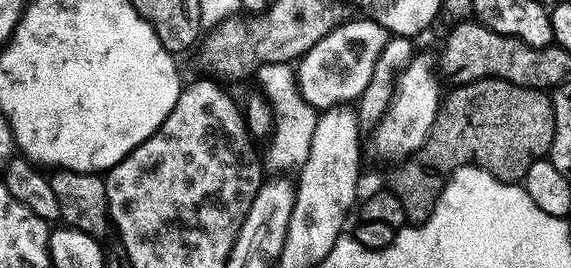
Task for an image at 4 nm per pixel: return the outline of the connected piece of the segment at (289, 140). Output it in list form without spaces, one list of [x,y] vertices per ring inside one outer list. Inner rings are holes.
[[[288,62],[261,65],[255,70],[253,77],[263,84],[262,96],[271,106],[273,118],[273,128],[266,142],[267,153],[265,149],[266,168],[294,170],[296,167],[301,167],[305,159],[309,159],[309,147],[313,143],[313,130],[317,127],[319,113],[299,93],[296,70]]]

